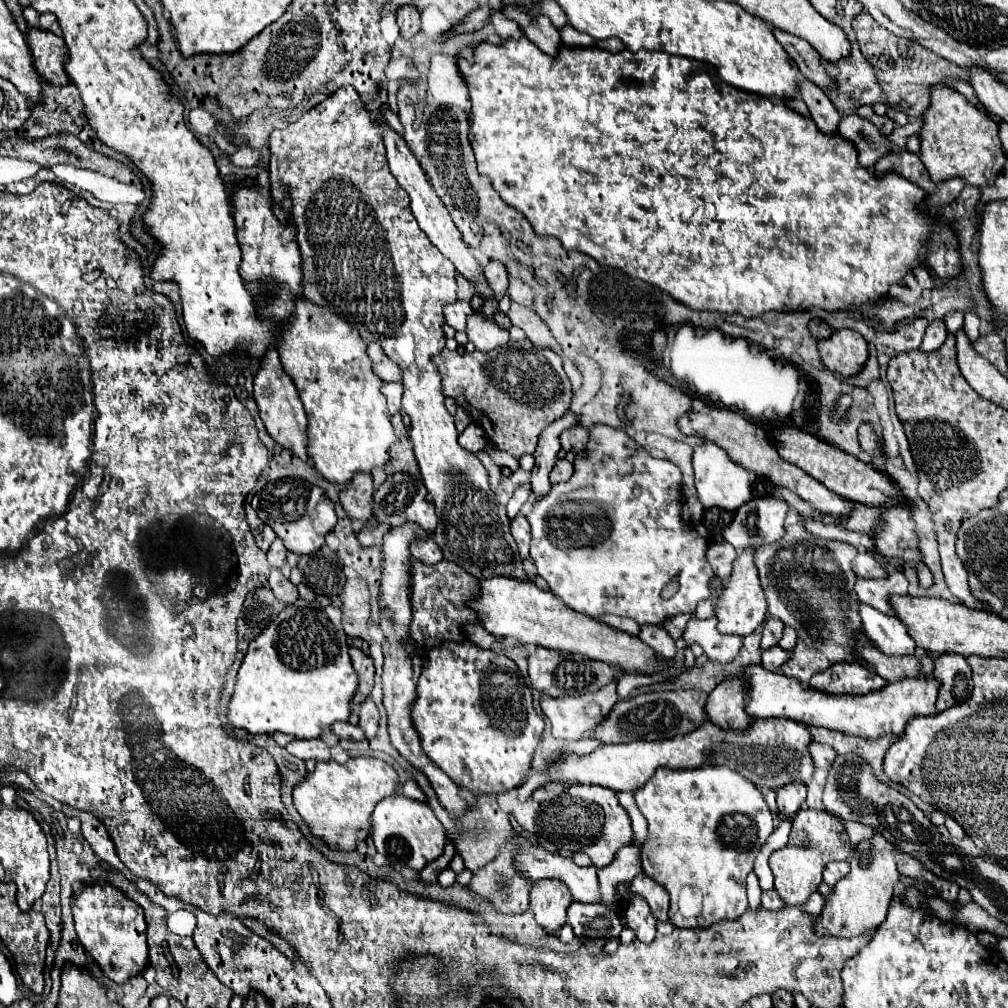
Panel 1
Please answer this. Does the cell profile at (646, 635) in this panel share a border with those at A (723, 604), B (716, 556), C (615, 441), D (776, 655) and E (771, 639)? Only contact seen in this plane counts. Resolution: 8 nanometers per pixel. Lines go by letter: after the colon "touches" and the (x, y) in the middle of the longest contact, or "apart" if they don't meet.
A: apart
B: apart
C: touches (650, 624)
D: apart
E: apart

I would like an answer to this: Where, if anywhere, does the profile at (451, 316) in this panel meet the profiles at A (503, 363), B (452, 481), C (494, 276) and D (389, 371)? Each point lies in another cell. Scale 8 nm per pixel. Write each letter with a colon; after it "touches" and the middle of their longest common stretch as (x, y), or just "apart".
A: apart
B: touches (443, 309)
C: apart
D: apart

